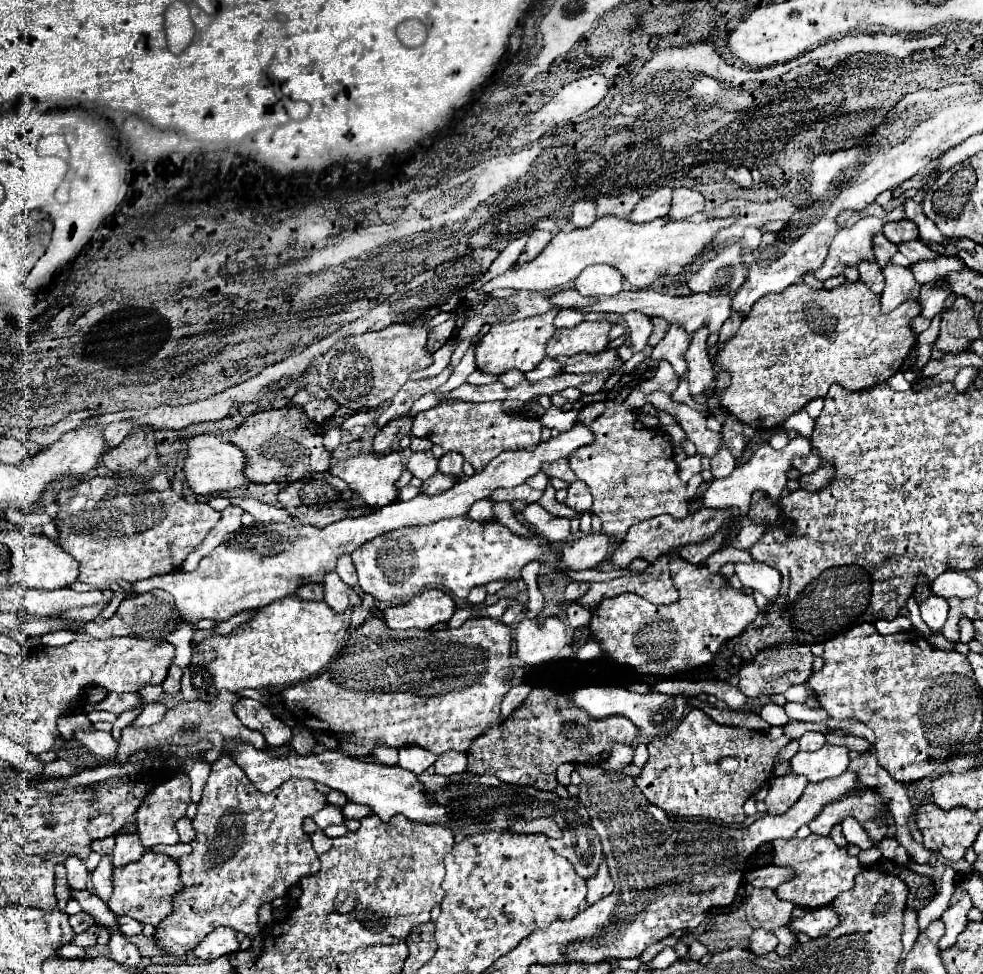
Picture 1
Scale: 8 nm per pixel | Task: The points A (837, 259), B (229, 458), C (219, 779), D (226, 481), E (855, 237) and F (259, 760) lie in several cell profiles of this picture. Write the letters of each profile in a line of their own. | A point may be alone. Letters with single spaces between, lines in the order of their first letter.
A E
B D
C
F

